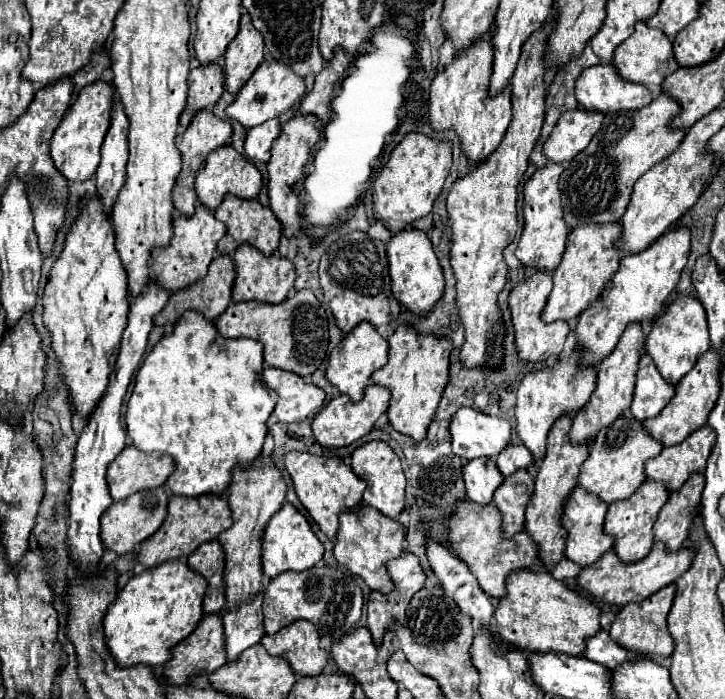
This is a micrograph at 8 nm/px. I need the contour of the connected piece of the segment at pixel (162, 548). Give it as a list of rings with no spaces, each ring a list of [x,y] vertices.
[[[172,495],[168,503],[168,515],[162,527],[150,535],[146,541],[140,543],[134,561],[144,567],[156,567],[164,561],[174,561],[180,557],[188,557],[198,545],[216,539],[222,531],[232,525],[230,507],[222,497],[216,495],[202,495],[202,497],[178,497]]]

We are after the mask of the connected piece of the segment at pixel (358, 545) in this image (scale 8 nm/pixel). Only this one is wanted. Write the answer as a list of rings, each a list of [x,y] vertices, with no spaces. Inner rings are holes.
[[[356,507],[350,511],[340,513],[340,529],[336,533],[336,545],[334,545],[334,557],[340,565],[344,565],[354,575],[360,575],[364,583],[374,589],[388,593],[392,589],[392,581],[386,571],[386,561],[392,557],[398,557],[402,553],[402,539],[404,539],[404,525],[382,515],[380,511],[372,507]]]

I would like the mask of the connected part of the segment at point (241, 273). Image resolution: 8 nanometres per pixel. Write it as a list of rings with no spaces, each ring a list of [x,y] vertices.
[[[238,247],[238,251],[234,253],[234,263],[236,263],[236,281],[234,281],[234,289],[232,289],[232,301],[240,303],[240,301],[262,301],[262,303],[280,303],[288,297],[292,283],[296,279],[294,273],[294,265],[284,259],[284,257],[264,257],[260,255],[254,247]]]

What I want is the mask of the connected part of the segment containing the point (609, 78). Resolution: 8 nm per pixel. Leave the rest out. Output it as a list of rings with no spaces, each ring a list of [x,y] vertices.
[[[594,65],[588,67],[580,73],[580,77],[576,79],[576,101],[582,109],[586,111],[598,111],[598,113],[614,113],[614,111],[634,111],[634,109],[642,109],[652,101],[652,93],[648,87],[644,85],[636,85],[630,81],[622,81],[618,77],[618,71],[614,65]]]

